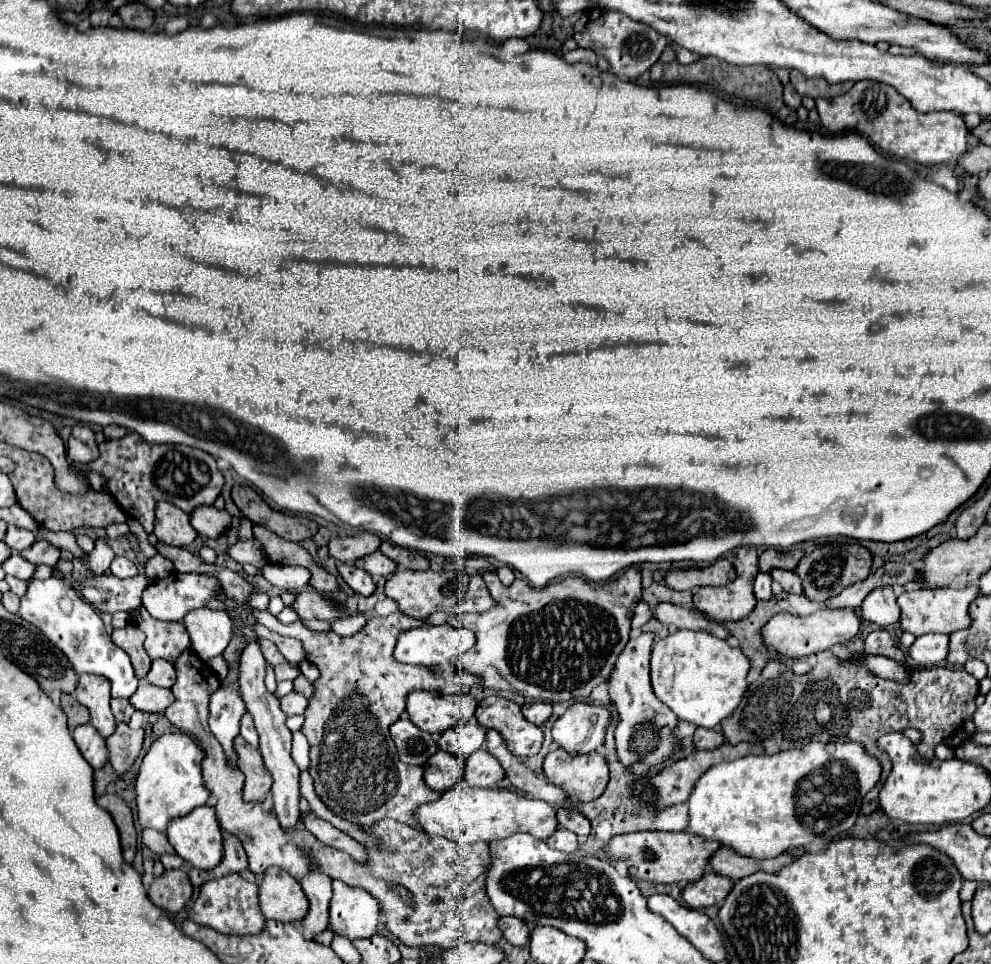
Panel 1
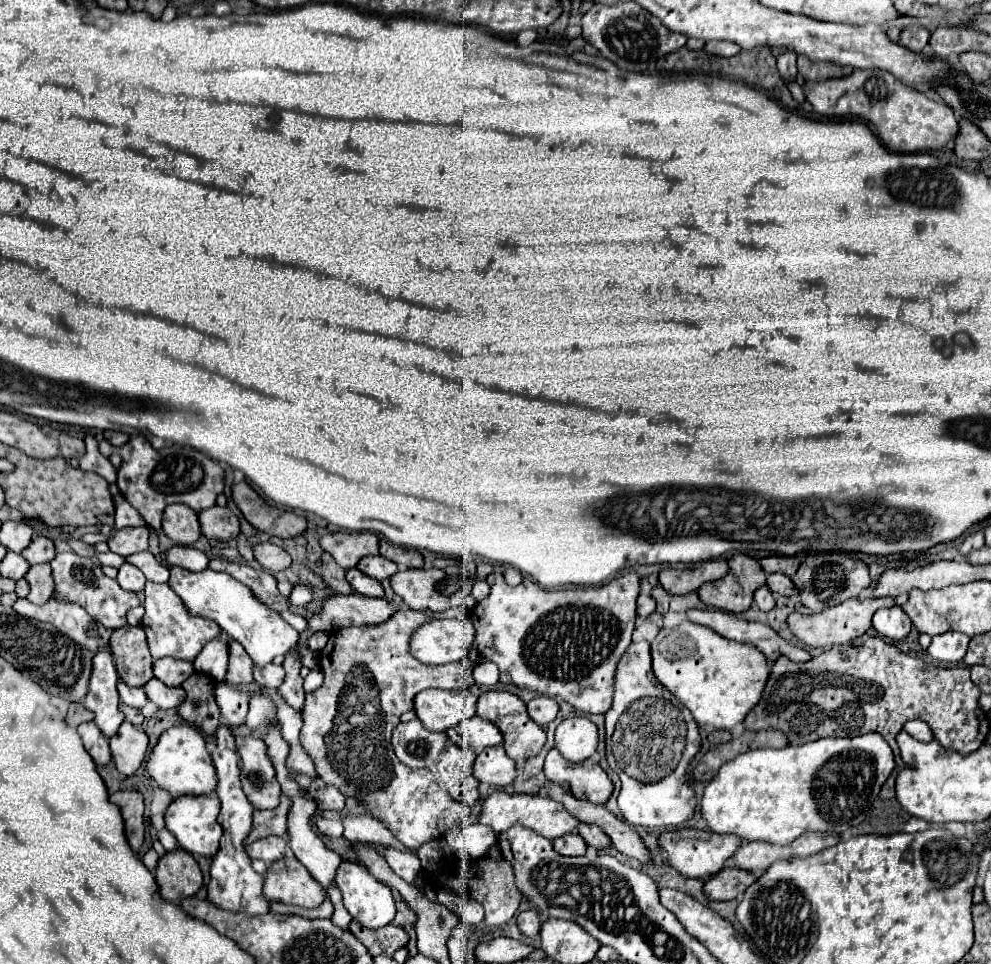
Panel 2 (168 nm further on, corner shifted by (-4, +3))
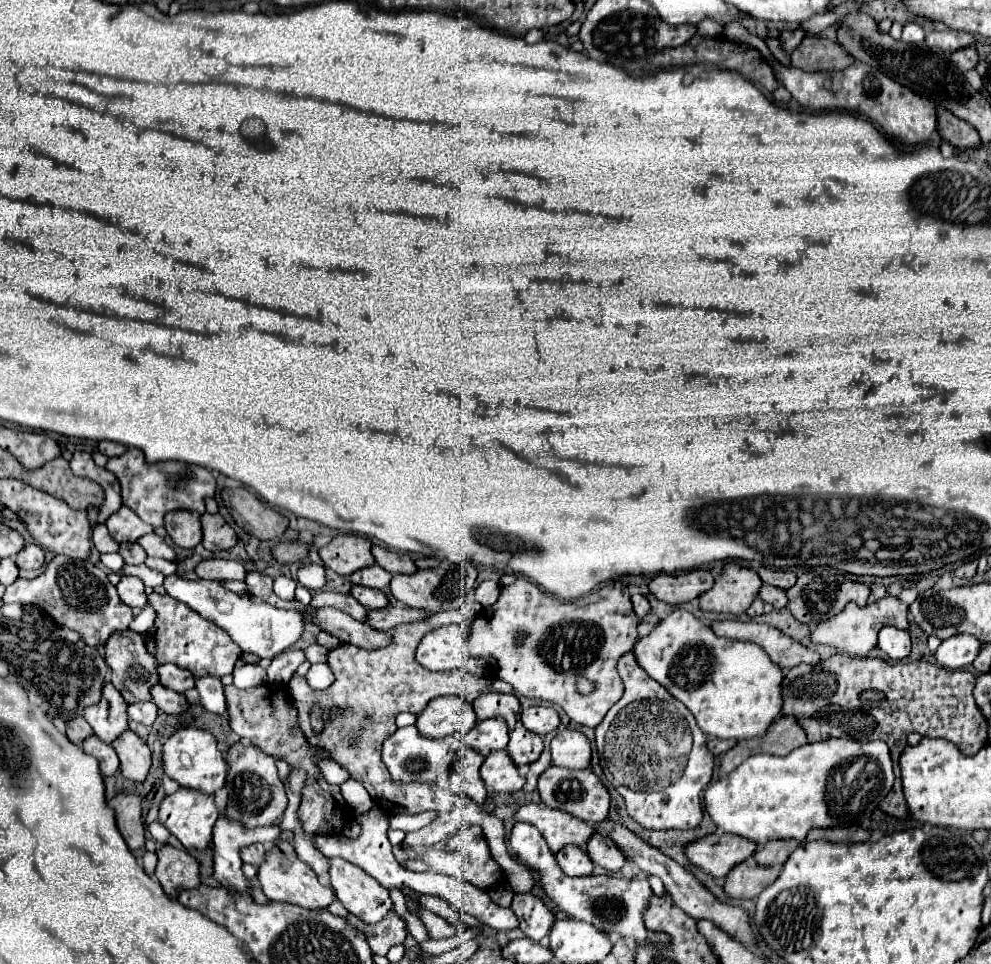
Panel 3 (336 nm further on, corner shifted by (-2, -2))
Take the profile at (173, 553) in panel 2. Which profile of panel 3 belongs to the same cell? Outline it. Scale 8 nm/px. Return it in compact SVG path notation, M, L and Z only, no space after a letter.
M219 558L201 560L197 564L195 572L203 580L245 580L245 574L247 574L247 570L243 568L241 562L219 560Z

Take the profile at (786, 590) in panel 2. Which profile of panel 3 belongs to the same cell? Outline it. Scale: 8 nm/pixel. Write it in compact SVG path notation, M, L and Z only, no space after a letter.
M763 584L761 590L759 590L759 598L767 604L773 604L775 608L785 608L787 606L787 596L783 590L775 588L775 586L769 586L769 584Z

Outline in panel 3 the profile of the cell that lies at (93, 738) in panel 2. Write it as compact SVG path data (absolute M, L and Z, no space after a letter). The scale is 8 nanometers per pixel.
M89 736L87 742L83 742L81 746L83 746L83 750L85 750L87 754L91 754L91 756L95 756L95 758L99 760L99 768L101 768L101 774L103 774L103 776L113 776L113 774L117 772L117 768L119 768L119 758L117 758L113 746L101 742L101 740L95 738L95 736Z

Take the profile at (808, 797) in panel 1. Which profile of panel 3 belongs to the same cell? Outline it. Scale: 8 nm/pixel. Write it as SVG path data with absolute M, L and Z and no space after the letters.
M823 740L819 744L805 744L795 748L787 756L757 754L747 758L731 774L719 778L705 790L705 808L711 814L719 830L739 834L751 842L763 846L769 840L799 840L803 842L811 828L831 828L831 826L871 826L871 816L879 802L887 794L887 774L889 790L893 786L893 762L889 748L883 740L873 740L867 744L853 740Z

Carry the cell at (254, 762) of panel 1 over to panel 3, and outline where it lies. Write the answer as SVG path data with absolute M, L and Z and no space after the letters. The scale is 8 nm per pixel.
M235 744L227 752L227 762L229 762L229 774L227 774L229 802L225 814L237 822L243 822L243 826L247 828L273 826L275 822L279 822L279 818L287 808L287 794L277 774L275 758L263 754L257 746Z

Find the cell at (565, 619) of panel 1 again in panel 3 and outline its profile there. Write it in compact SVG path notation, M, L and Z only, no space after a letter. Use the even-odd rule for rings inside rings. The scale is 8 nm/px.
M517 578L515 584L503 586L499 600L493 606L484 609L474 620L468 646L471 655L472 652L481 652L481 656L489 664L487 668L491 676L503 682L509 682L517 694L523 694L531 700L537 698L537 700L553 702L561 706L573 722L595 728L603 720L607 710L623 696L623 682L617 674L617 660L625 652L633 650L637 640L637 624L639 624L639 618L631 608L629 590L621 582L607 584L595 594L589 594L575 602L563 602L553 596L547 596L539 586L535 586L535 582L529 582L527 578ZM517 630L527 632L527 638L521 648L515 646ZM581 676L591 680L597 686L593 694L587 694L587 696L577 694L575 684L577 684L577 678ZM613 684L617 686L617 690L609 692L607 688L611 688Z

